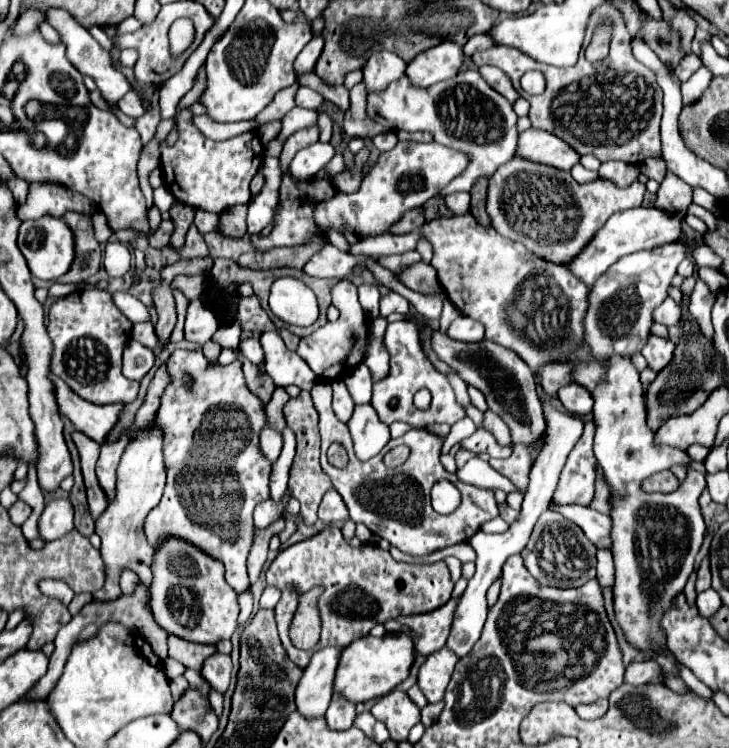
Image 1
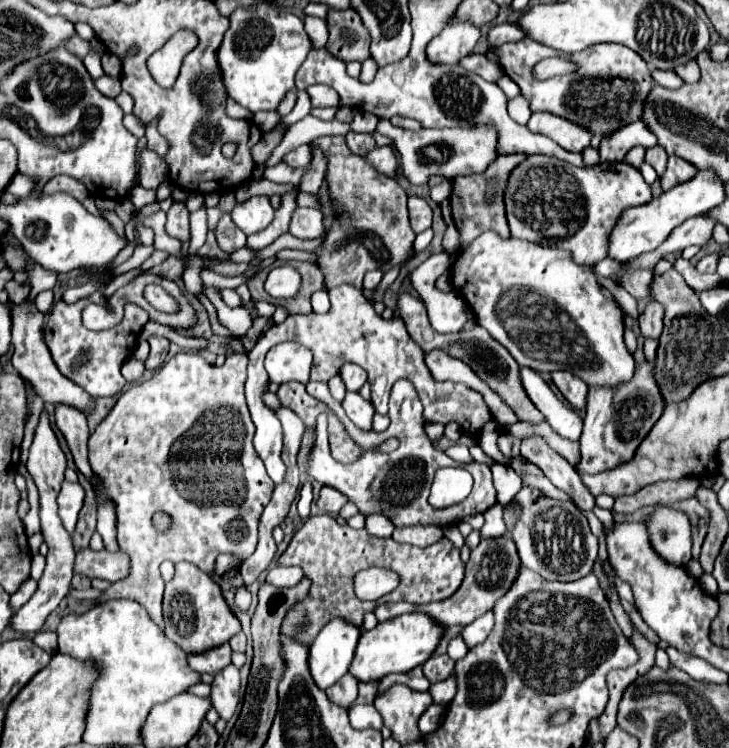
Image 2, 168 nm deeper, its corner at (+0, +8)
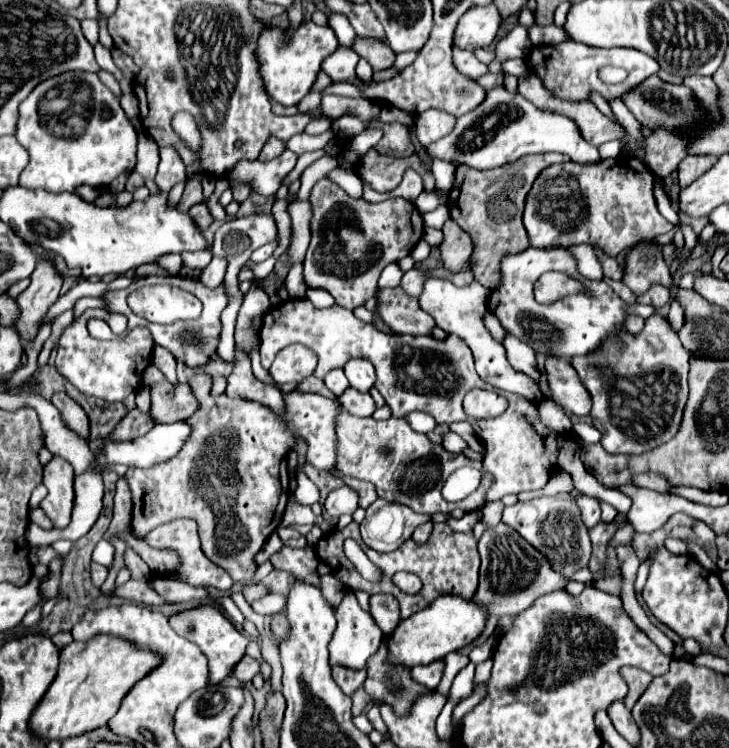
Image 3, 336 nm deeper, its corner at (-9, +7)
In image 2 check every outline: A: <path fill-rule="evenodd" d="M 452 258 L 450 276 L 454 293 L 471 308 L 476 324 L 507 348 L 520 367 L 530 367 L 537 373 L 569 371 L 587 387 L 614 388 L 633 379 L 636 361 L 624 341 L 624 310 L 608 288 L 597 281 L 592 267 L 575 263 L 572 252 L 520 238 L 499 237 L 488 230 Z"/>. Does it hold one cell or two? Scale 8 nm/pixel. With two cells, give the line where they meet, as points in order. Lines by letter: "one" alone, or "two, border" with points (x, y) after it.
A: one

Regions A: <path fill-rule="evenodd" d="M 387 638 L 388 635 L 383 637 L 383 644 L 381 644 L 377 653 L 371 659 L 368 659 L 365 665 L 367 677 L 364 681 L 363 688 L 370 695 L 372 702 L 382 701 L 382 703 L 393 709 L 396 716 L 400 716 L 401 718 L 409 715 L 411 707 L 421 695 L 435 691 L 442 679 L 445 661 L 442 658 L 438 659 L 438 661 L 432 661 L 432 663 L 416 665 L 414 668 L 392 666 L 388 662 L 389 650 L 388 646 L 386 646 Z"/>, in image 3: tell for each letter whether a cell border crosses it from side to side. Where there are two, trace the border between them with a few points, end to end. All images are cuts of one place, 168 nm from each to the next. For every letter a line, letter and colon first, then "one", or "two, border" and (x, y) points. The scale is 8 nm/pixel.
A: two, border (411, 668), (410, 674), (431, 690)

